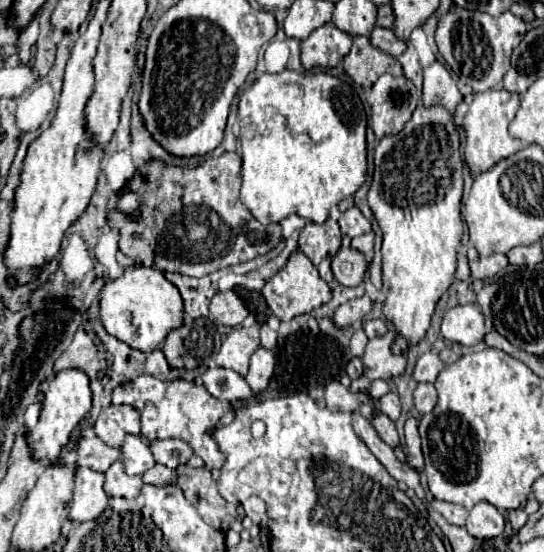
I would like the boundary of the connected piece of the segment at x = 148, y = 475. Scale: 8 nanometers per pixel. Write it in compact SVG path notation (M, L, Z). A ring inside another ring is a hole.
M156 463L152 469L148 469L142 475L142 479L144 479L144 483L150 483L150 485L170 485L174 479L174 471Z

